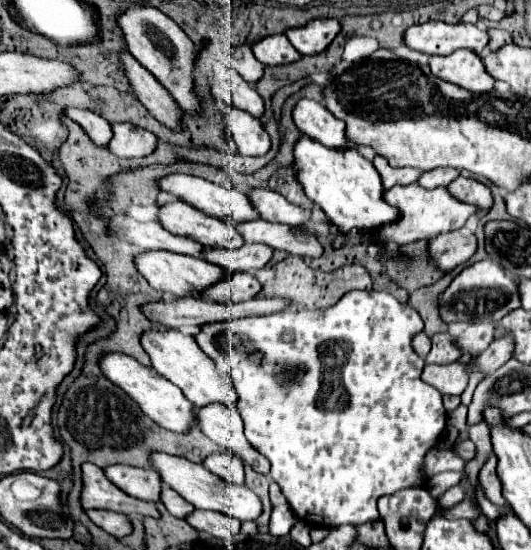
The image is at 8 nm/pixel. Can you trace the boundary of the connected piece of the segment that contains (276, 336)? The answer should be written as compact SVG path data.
M350 291L336 305L326 309L316 309L316 311L290 309L290 311L280 311L278 315L264 315L264 317L254 315L254 317L242 317L236 321L206 323L196 333L196 343L200 345L200 349L216 363L220 373L230 375L236 387L238 411L244 421L246 439L262 455L266 455L266 459L270 461L270 477L280 485L294 513L302 521L312 523L312 527L340 527L340 525L358 525L358 523L374 521L380 517L376 509L376 499L380 495L394 493L404 487L422 487L422 479L418 473L422 459L446 429L446 411L442 407L442 395L420 379L424 359L420 359L410 347L412 335L422 329L424 329L424 323L418 311L410 309L408 305L402 305L392 295L382 291Z

